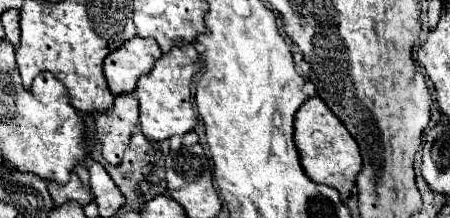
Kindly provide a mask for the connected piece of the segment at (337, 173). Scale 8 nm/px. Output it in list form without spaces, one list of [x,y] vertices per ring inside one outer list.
[[[314,96],[308,98],[294,118],[294,144],[300,154],[300,164],[306,176],[318,184],[326,184],[338,190],[342,202],[350,196],[352,186],[356,184],[356,174],[362,170],[362,156],[356,140],[344,128],[344,124],[324,106],[324,102]]]

